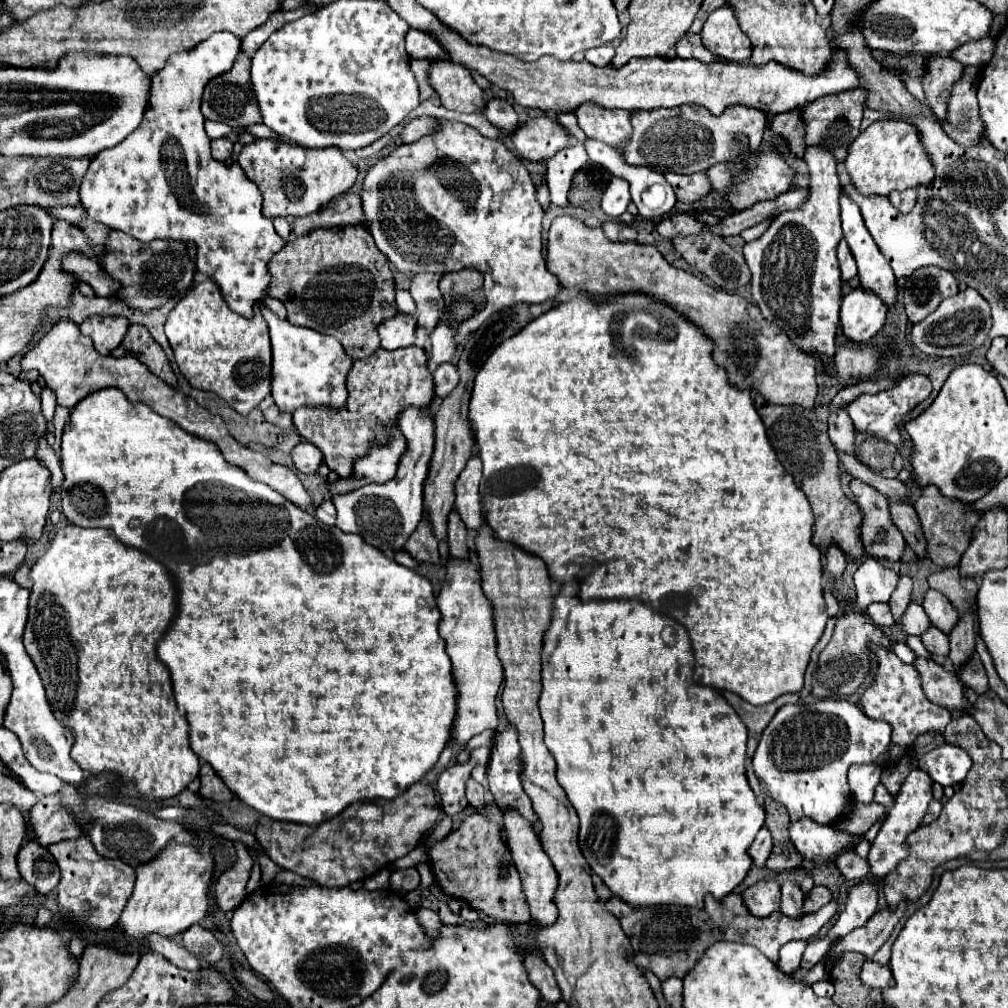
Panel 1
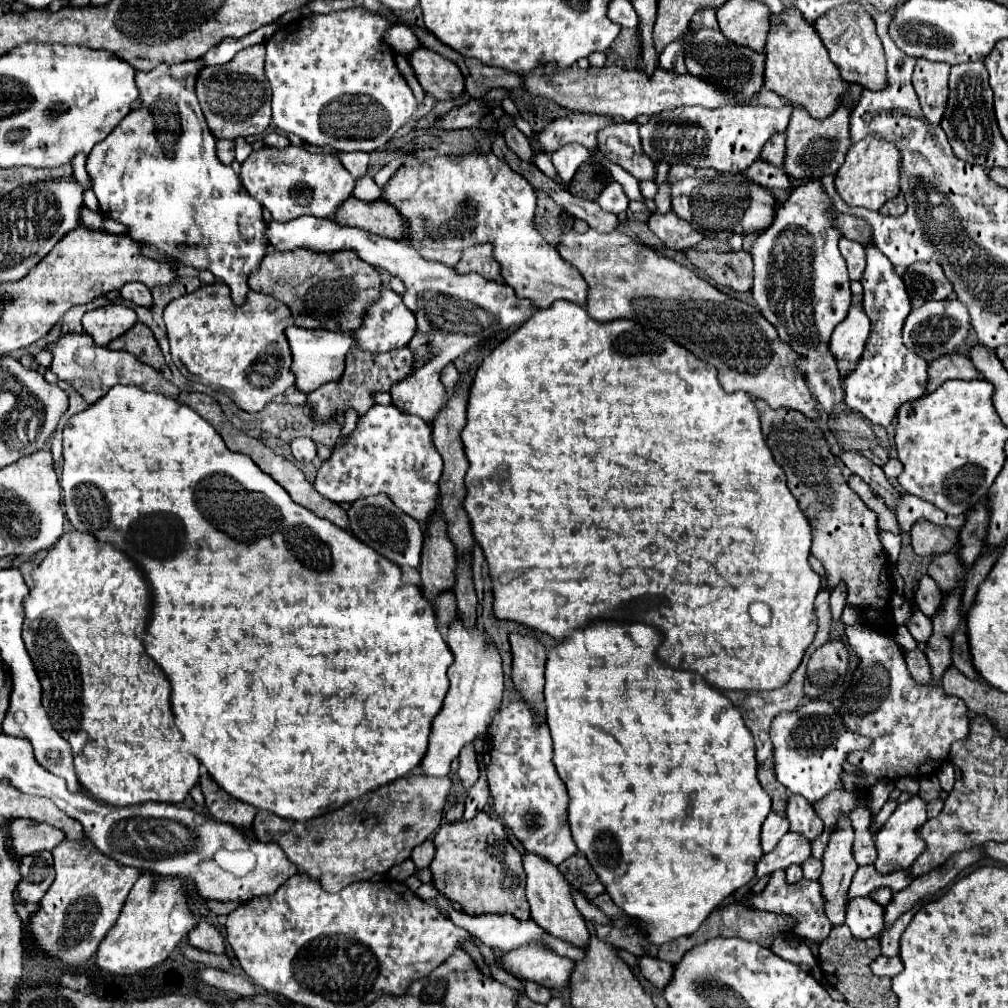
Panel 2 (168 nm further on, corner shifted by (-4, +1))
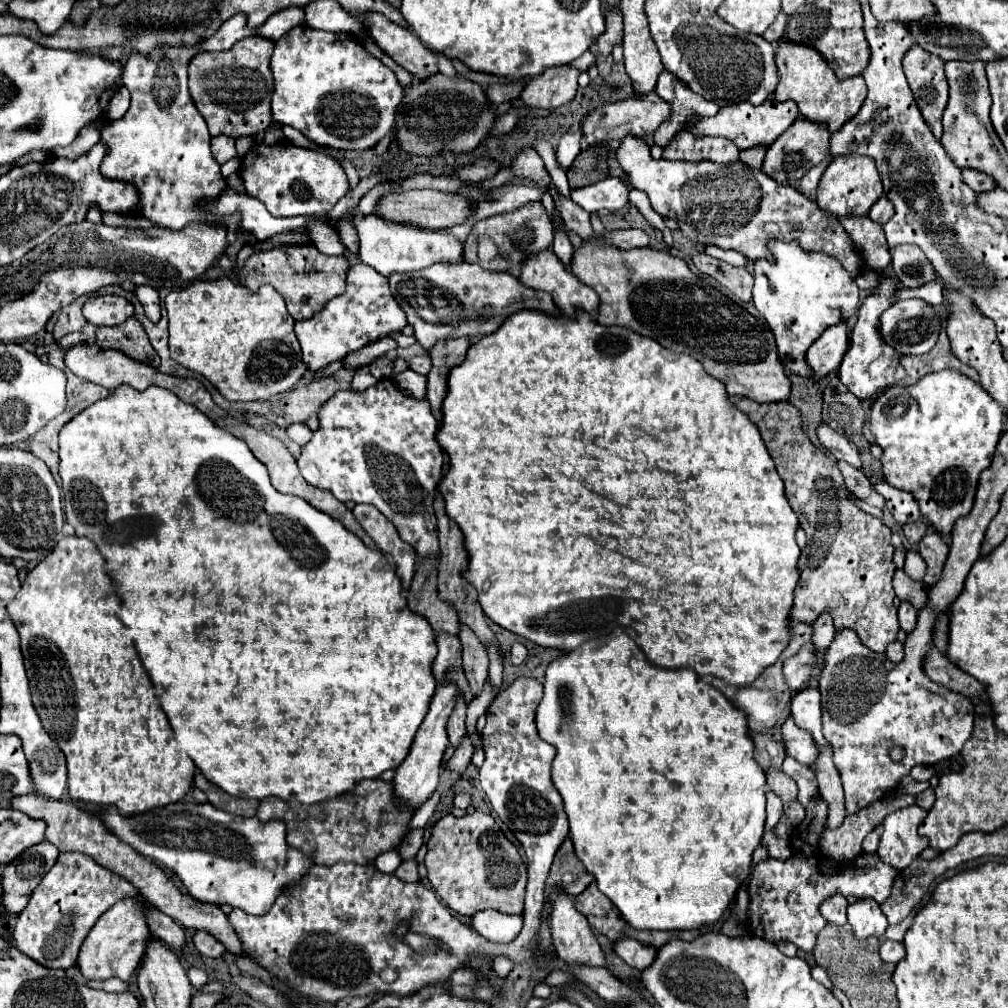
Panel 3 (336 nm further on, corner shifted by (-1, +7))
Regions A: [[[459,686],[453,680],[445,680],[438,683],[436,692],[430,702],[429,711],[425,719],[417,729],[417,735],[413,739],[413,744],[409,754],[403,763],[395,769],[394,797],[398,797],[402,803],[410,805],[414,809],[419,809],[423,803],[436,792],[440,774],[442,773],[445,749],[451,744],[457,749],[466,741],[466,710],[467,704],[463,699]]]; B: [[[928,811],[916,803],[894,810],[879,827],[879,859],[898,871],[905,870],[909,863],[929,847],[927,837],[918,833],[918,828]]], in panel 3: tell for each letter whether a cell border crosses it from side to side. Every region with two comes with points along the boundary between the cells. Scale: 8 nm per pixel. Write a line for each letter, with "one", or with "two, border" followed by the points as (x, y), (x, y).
A: two, border (461, 694), (454, 703), (454, 707), (447, 719), (446, 733), (450, 743)
B: one

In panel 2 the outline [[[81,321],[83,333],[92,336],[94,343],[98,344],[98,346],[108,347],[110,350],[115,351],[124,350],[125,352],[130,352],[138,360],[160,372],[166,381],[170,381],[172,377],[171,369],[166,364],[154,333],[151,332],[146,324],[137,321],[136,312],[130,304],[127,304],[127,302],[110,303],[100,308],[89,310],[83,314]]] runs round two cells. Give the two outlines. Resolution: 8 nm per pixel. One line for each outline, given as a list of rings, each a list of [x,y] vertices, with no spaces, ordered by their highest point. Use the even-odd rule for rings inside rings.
[[[117,302],[85,312],[81,321],[83,333],[92,336],[98,346],[108,347],[112,340],[133,328],[137,315],[127,302]]]
[[[136,321],[130,331],[112,340],[108,348],[132,353],[138,360],[160,372],[166,381],[170,381],[172,377],[171,369],[166,364],[154,333],[140,321]]]

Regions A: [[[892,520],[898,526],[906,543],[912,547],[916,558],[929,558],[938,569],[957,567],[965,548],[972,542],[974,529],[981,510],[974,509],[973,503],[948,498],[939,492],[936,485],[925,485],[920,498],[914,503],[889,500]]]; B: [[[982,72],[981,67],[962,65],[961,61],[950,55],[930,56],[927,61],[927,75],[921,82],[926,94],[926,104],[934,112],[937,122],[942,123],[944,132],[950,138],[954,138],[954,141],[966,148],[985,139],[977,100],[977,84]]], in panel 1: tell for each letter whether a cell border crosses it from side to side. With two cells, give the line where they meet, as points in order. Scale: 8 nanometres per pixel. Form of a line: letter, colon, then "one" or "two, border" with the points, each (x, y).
A: two, border (913, 505), (921, 525), (922, 534), (925, 537), (927, 557)
B: two, border (965, 66), (962, 77), (951, 88), (947, 100), (947, 113), (942, 123)

